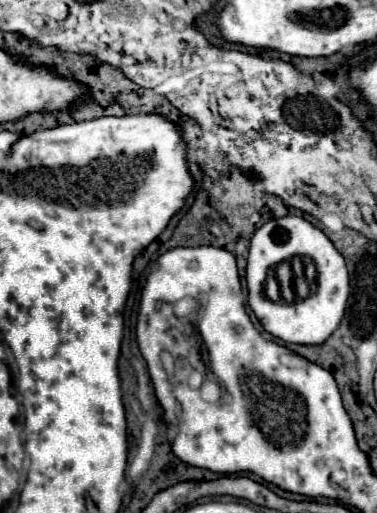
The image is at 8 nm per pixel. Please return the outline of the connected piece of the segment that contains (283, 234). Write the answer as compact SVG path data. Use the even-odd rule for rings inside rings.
M286 215L282 219L270 219L264 223L250 241L250 255L246 267L246 285L248 286L248 305L254 311L256 319L262 327L282 339L284 343L302 343L302 345L318 345L324 343L340 325L346 301L350 295L348 271L344 257L336 251L332 241L310 221L298 215ZM292 257L310 257L316 267L316 289L310 293L308 275L300 275L300 267ZM288 259L288 261L286 261ZM278 263L288 263L292 271L292 295L282 297L278 301L268 299L264 291L266 275L270 269L278 269ZM310 293L310 295L308 295ZM298 299L298 301L296 301Z

